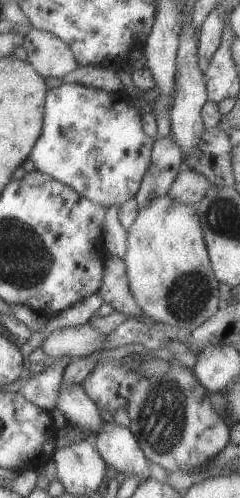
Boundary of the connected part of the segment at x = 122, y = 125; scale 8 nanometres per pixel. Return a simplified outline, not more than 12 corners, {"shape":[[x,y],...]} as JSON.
{"shape":[[47,91],[29,160],[89,200],[132,201],[155,139],[128,94]]}

